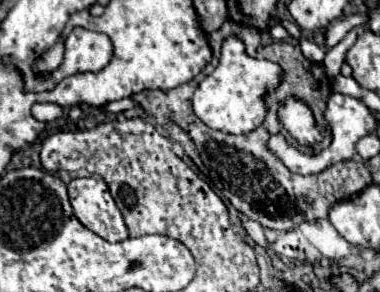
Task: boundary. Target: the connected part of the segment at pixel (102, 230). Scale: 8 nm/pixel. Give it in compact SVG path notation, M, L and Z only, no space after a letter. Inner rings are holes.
M72 179L68 183L68 195L74 213L84 227L110 243L124 241L129 237L122 213L102 179Z

